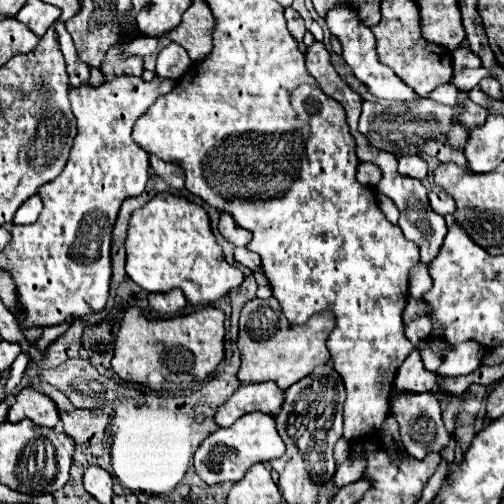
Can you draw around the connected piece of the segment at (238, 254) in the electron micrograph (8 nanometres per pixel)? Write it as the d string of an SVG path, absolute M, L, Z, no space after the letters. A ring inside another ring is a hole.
M235 248L235 260L243 266L247 266L249 270L257 270L261 266L261 258L259 254L247 250L247 248Z

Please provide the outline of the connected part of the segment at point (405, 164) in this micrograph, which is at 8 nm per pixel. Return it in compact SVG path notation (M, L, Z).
M403 156L399 158L399 174L403 176L411 176L417 180L425 180L427 178L427 162L419 156Z

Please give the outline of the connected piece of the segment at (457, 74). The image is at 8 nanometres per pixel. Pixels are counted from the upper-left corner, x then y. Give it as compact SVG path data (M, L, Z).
M483 66L478 69L454 71L450 82L454 84L458 90L469 92L479 84L483 78L489 77L489 74L489 70Z

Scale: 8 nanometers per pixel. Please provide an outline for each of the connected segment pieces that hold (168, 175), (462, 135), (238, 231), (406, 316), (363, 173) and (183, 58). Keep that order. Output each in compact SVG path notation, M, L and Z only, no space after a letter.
M151 156L151 158L149 158L149 164L151 164L153 172L155 172L157 176L161 176L171 188L183 190L183 186L185 186L185 174L183 174L183 170L181 170L177 164L163 162L163 160L159 160L157 156Z
M459 126L451 128L451 132L449 132L449 140L451 140L451 144L455 144L457 148L463 148L463 146L465 146L467 136L469 136L467 130L465 130L465 128L459 128Z
M221 212L221 220L219 220L219 232L225 240L229 240L235 246L245 246L247 240L251 240L251 234L241 228L239 224L235 224L233 216L227 212Z
M409 295L406 307L403 311L403 321L408 323L417 317L427 314L425 302L423 300L414 299Z
M361 162L357 167L356 178L359 183L367 186L377 186L381 180L381 170L370 162Z
M169 44L167 48L163 48L157 56L157 68L155 74L159 78L169 78L169 80L179 80L181 74L185 74L185 70L191 66L191 58L189 54L179 46L179 44Z

